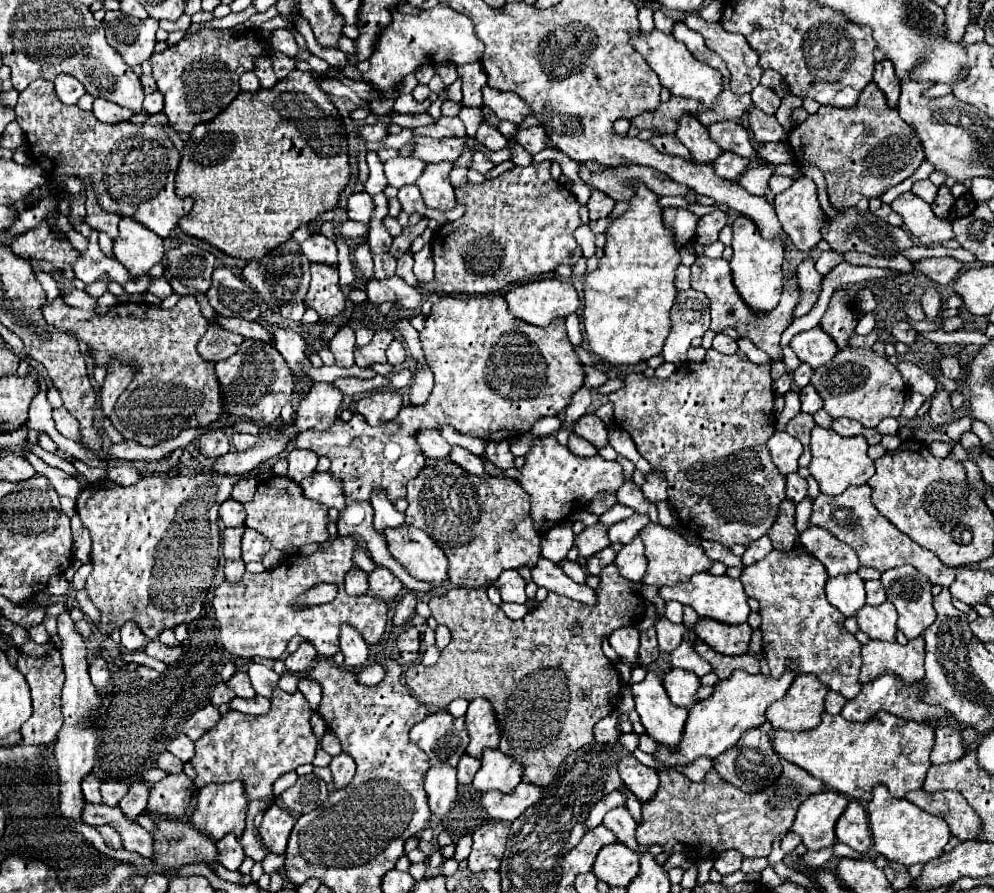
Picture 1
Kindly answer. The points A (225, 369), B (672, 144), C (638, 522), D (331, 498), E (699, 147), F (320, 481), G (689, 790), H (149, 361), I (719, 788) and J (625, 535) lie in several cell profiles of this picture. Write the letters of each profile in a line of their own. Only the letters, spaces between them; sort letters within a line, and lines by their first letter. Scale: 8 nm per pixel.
A
B
C J
D F
E
G I
H

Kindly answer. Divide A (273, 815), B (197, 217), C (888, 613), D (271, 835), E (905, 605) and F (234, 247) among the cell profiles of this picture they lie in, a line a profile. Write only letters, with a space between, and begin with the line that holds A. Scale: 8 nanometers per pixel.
A D
B F
C
E

